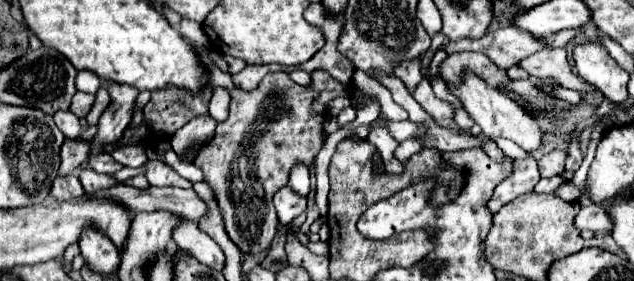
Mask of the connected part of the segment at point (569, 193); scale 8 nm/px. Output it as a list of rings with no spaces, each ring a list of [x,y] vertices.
[[[565,182],[565,184],[555,192],[555,196],[559,196],[559,198],[565,200],[565,202],[577,202],[581,190],[583,190],[583,186],[581,186],[581,188],[575,188],[571,182]]]

